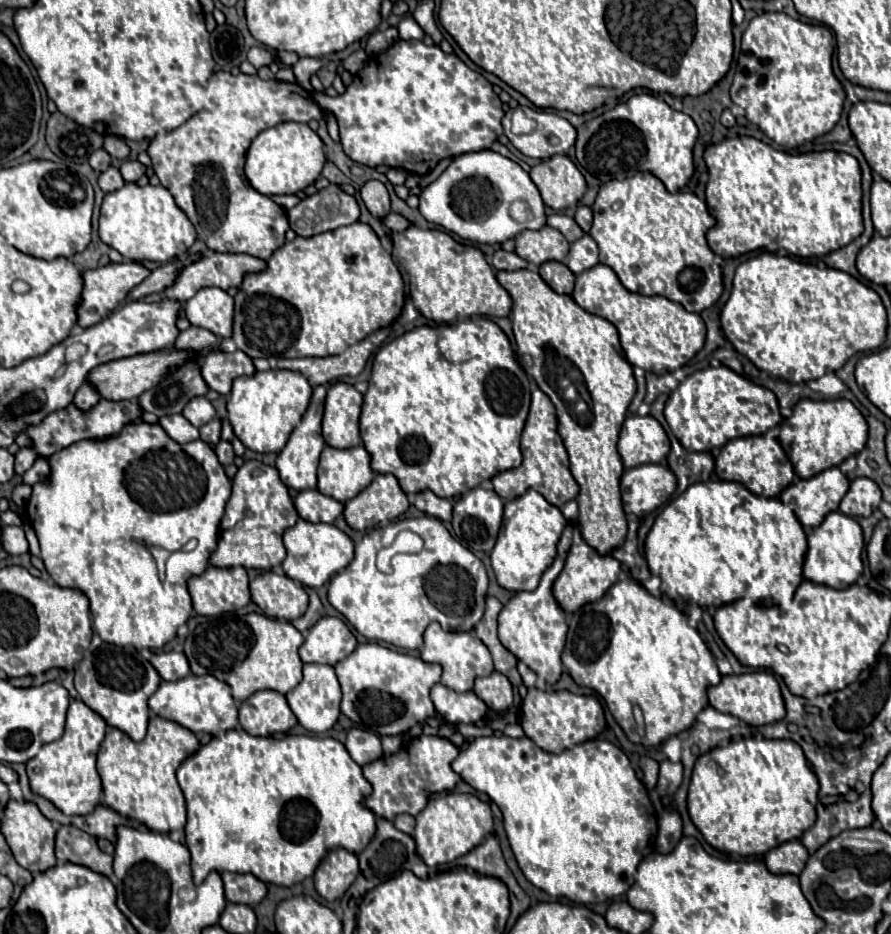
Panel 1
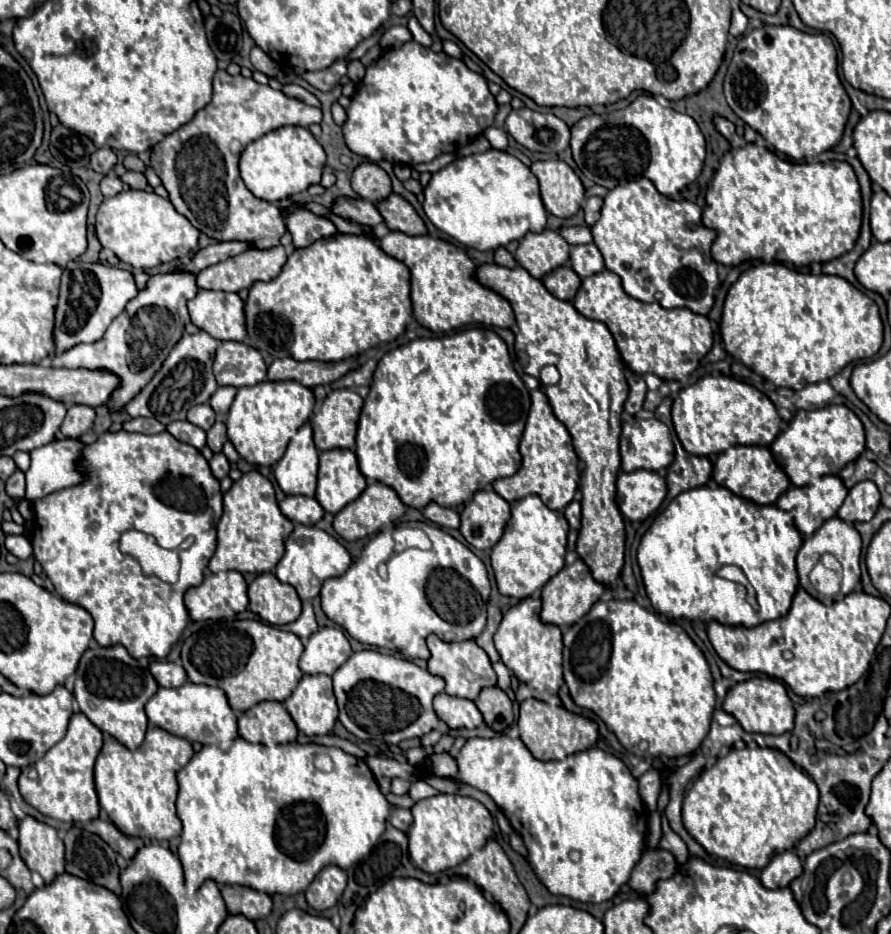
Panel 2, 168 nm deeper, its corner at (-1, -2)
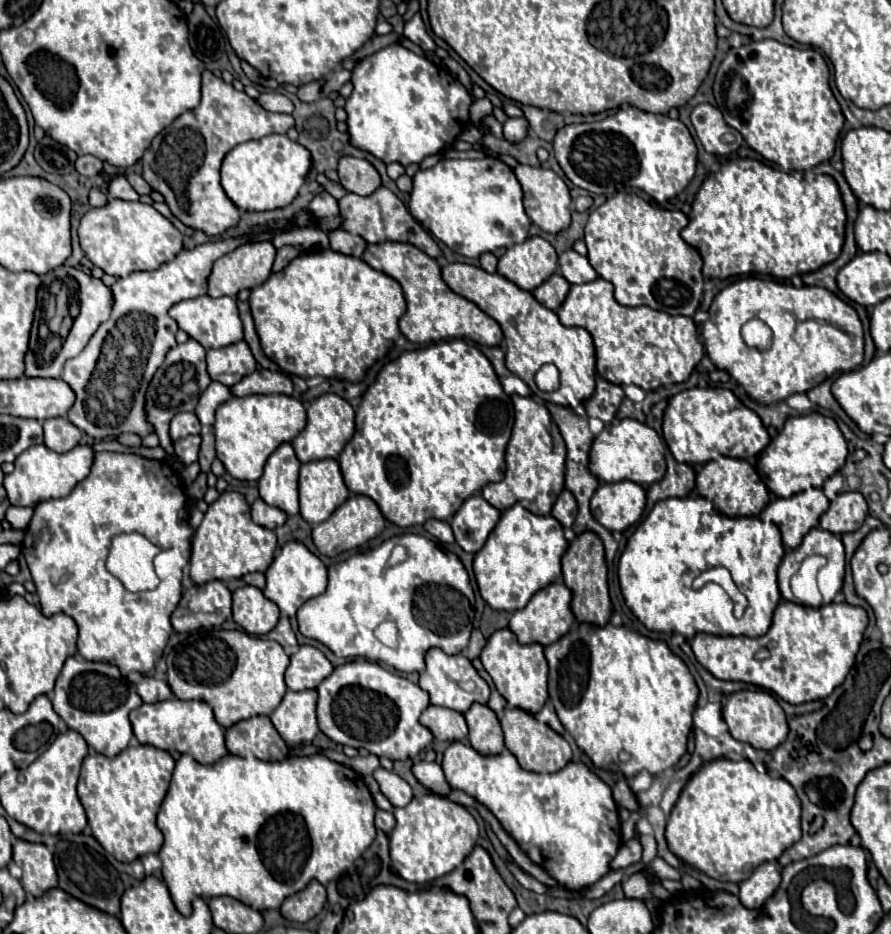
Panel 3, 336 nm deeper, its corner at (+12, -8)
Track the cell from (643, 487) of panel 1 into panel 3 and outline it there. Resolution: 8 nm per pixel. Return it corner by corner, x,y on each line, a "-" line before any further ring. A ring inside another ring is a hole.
633,481
601,485
591,497
593,517
609,531
623,531
639,521
645,509
645,491

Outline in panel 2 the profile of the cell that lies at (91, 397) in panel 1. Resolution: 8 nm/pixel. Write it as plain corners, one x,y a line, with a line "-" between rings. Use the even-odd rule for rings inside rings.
70,405
68,415
62,423
62,433
70,439
78,439
84,431
88,431
94,425
96,411
88,405

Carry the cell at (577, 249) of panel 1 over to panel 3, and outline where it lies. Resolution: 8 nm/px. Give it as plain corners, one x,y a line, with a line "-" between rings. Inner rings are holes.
573,249
565,251
563,255
559,255
559,269
561,269
561,275
569,283
589,283
589,281
597,279
597,273
591,267
589,259
579,255

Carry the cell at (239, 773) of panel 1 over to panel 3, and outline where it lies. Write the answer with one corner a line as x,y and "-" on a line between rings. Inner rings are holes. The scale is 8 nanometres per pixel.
181,755
181,759
175,763
171,787
167,791
167,797
157,813
157,827
165,837
165,843
161,847
159,859
163,863
163,881
169,889
169,895
181,911
181,915
189,917
191,915
191,901
195,897
207,899
207,897
217,897
217,895
229,895
233,899
241,899
241,903
253,907
255,911
265,911
265,909
279,909
283,899
301,891
311,879
317,879
321,885
327,885
329,881
338,880
344,876
346,871
353,866
355,859
358,859
363,851
371,845
375,839
375,825
373,825
373,815
375,815
375,803
373,797
363,783
363,777
353,771
351,767
345,767
337,761
331,761
323,755
313,755
313,757
287,757
283,761
261,761
261,759
245,759
237,755
227,755
225,759
213,763
213,765
201,765
191,759
191,755

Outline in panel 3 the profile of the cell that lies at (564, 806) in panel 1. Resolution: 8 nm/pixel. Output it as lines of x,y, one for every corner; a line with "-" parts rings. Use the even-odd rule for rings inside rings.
455,741
445,749
441,767
449,785
485,805
499,819
503,829
529,855
529,859
559,881
559,887
579,891
609,873
609,861
615,857
621,845
617,805
611,797
611,789
595,773
591,773
587,765
567,763
567,767
557,773
531,773
521,769
515,755
509,751
483,757
471,745

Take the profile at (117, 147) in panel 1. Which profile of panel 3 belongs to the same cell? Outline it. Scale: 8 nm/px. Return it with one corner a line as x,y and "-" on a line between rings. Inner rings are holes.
129,173
127,175
127,181
131,183
131,187
139,193
139,195
151,195
151,185
141,177
141,175
137,175
137,173

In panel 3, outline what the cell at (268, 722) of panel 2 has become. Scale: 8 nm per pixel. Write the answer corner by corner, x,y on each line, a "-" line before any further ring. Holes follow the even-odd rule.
265,715
245,719
229,727
225,731
225,743
231,755
249,757
249,753
253,753
261,761
281,761
289,755
287,743

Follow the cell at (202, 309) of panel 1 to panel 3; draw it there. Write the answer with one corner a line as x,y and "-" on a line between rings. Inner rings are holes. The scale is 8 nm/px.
201,295
195,299
179,301
169,309
169,315
177,321
179,329
183,329
189,337
199,341
205,349
221,349
233,345
243,339
243,325
237,311
237,301
233,297
209,297

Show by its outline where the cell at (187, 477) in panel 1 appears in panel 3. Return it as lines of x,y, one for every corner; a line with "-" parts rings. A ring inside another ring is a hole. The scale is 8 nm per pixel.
105,451
95,455
91,473
81,483
77,483
77,487
67,497
49,499
35,507
35,515
29,523
21,551
33,575
43,615
51,617
55,613
65,613
73,617
73,621
79,627
77,651
83,655
83,659
113,663
119,667
123,675
127,675
129,671
149,673
155,661
163,655
169,633
173,631
169,617
181,599
181,575
183,567
189,561
191,527
189,527
187,495
183,491
185,489
181,477
173,473
173,469
167,463
137,457
131,453
127,455
-
121,533
141,533
153,545
163,549
155,557
155,569
159,575
157,589
131,593
121,585
117,577
113,577
105,569
105,559
111,541
115,535

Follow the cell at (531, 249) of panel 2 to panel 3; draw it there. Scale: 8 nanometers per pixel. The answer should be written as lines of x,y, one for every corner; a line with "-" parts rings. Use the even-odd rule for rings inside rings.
527,237
523,243
509,247
497,263
497,273
509,279
511,283
515,283
523,291
533,291
545,279
549,279
555,271
557,271
557,253
551,247
551,243
541,237

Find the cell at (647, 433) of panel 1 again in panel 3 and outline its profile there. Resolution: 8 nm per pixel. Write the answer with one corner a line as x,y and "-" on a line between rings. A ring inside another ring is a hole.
621,419
617,423
605,425
603,431
595,435
589,449
589,471
593,471
597,479
607,483
629,479
639,485
651,485
661,481
665,475
663,451
665,443
649,425
635,419

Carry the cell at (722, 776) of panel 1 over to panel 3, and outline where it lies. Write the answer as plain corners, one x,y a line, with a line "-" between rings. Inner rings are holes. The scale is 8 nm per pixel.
717,759
703,765
695,775
689,777
675,807
669,813
665,839
669,851
677,855
685,865
699,869
707,877
719,881
741,883
761,863
777,861
779,855
801,839
801,801
795,789
785,779
773,779
767,773
759,773
751,761
729,761

